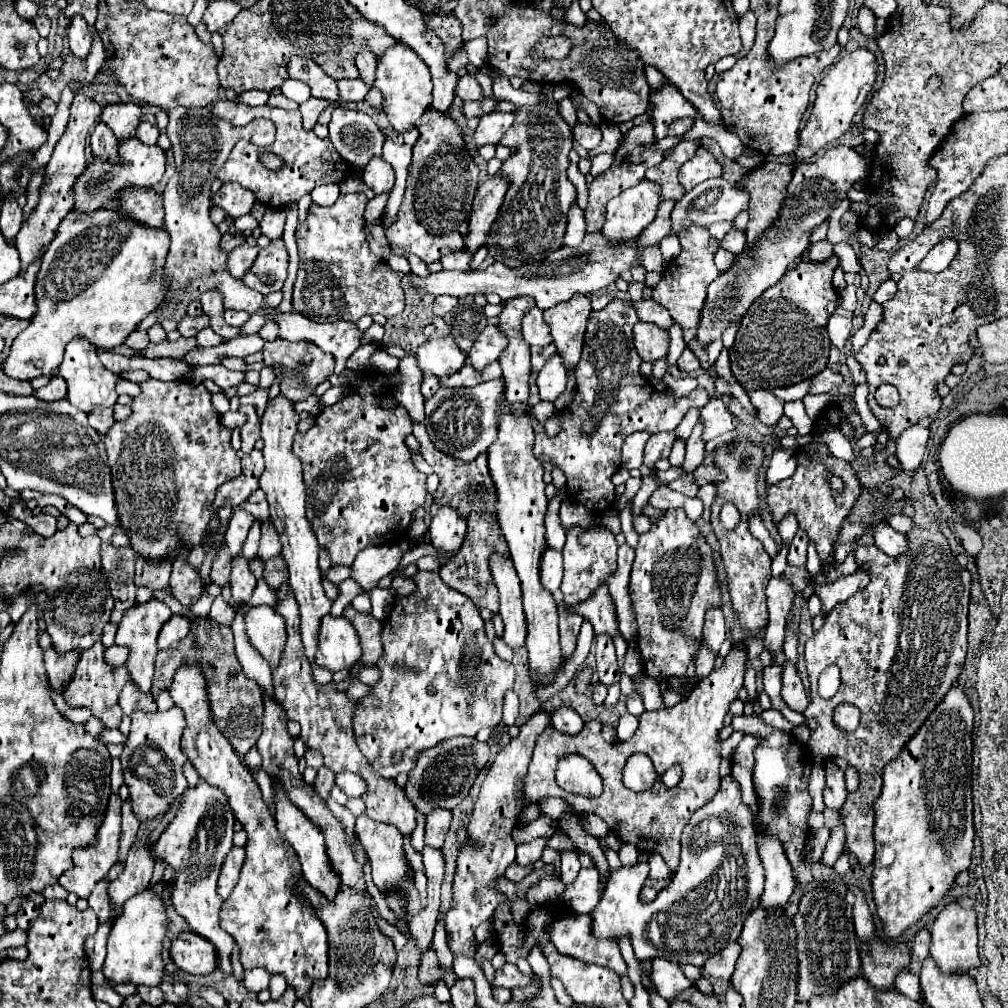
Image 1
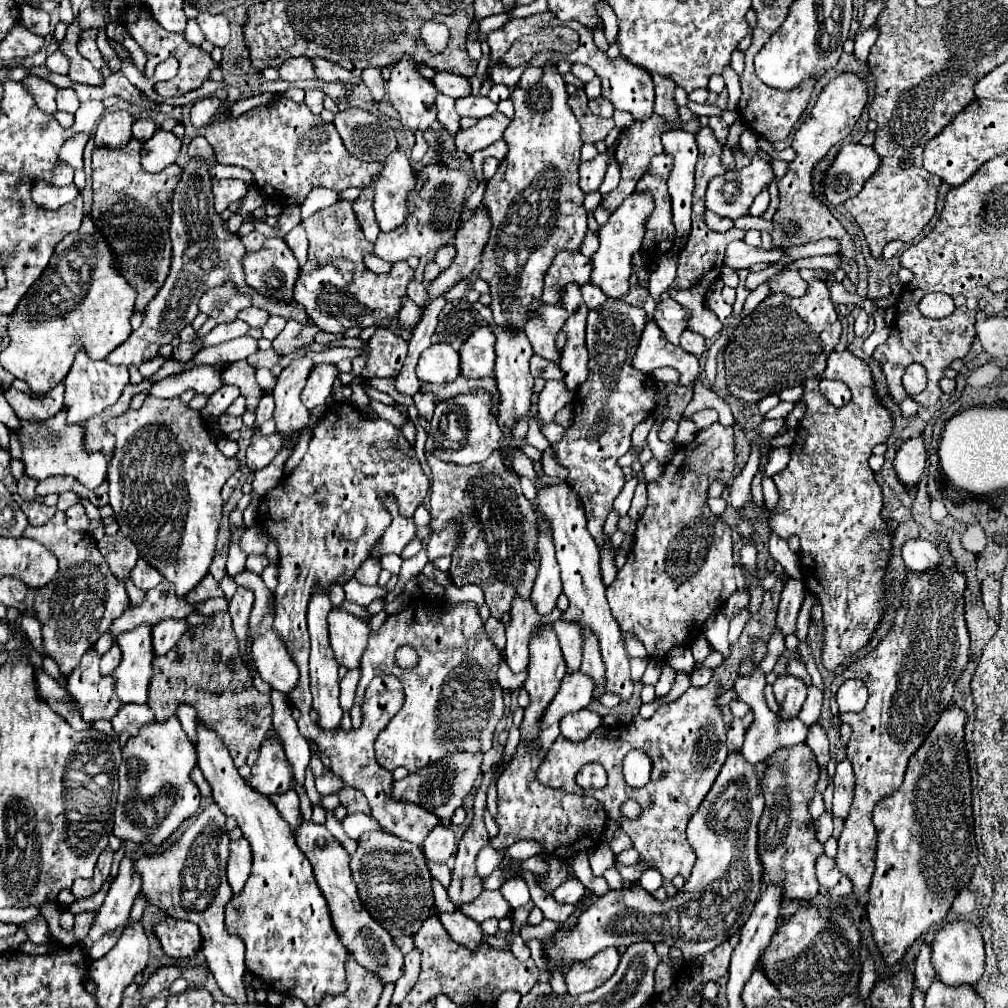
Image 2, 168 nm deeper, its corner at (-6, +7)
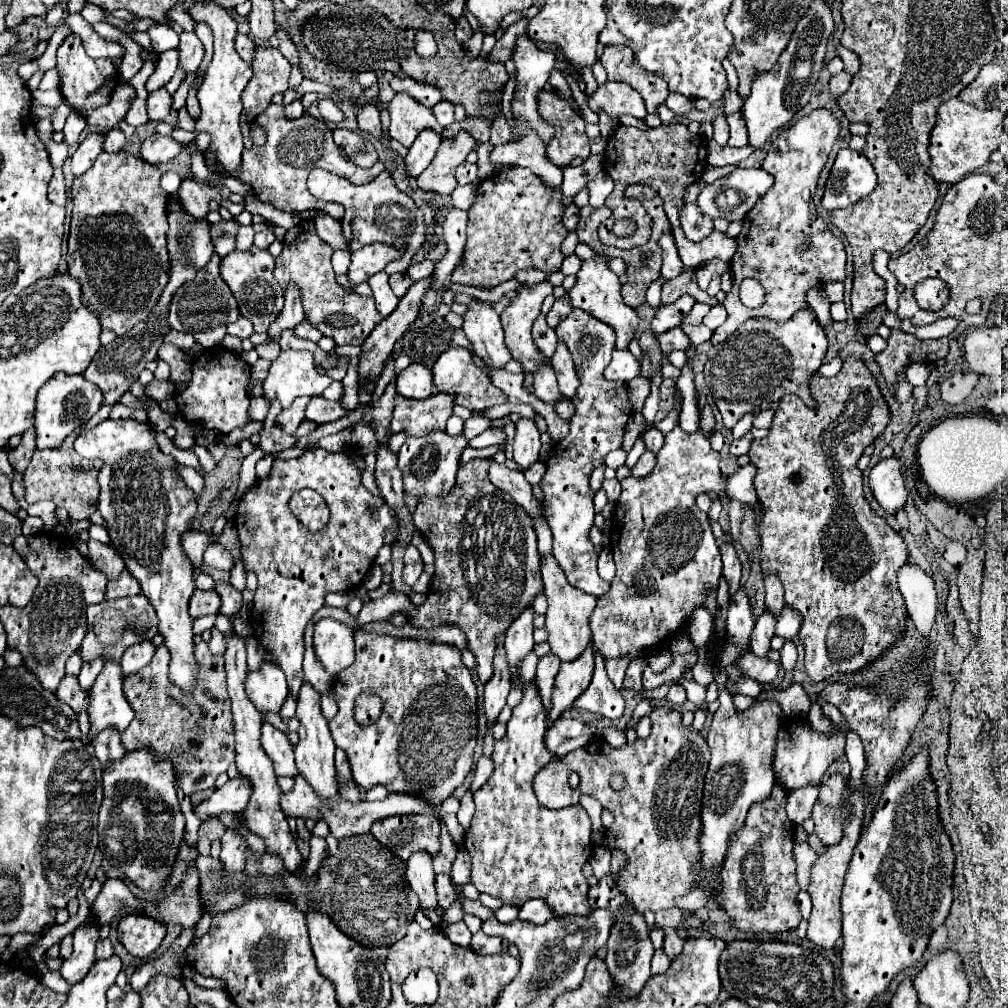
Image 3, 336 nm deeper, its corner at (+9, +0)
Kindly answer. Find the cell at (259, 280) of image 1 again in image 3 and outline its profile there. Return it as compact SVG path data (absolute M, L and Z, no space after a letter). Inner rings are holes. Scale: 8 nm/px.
M252 246L248 252L234 250L220 262L220 276L232 290L234 298L238 300L240 314L254 324L254 332L266 332L268 326L280 314L280 308L284 306L284 292L272 272L274 272L274 256L268 250L260 250L256 246Z

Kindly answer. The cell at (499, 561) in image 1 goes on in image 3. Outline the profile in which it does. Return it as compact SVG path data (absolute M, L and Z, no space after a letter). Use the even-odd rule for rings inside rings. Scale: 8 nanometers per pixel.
M496 648L494 654L494 674L484 686L484 710L490 722L496 720L500 710L506 704L506 696L510 692L510 672L508 672L508 660L506 650Z

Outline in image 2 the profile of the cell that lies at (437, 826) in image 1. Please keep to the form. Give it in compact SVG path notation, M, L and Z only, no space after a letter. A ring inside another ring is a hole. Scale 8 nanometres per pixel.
M437 825L435 831L431 831L423 843L425 859L433 863L447 863L453 851L455 851L455 835L445 825Z

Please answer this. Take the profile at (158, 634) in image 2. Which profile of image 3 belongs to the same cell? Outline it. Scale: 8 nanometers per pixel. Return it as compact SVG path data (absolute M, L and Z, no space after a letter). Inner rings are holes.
M142 640L138 644L132 644L132 648L128 648L122 656L122 670L126 676L130 676L132 672L138 672L140 668L144 668L152 656L156 652L156 646L152 640Z

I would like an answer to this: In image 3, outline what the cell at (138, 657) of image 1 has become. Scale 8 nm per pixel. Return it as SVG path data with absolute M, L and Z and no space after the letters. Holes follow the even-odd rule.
M106 660L104 670L98 674L94 686L90 688L88 716L92 728L88 738L96 736L100 730L108 726L124 730L132 722L134 712L124 696L122 686L124 686L122 664L116 660Z

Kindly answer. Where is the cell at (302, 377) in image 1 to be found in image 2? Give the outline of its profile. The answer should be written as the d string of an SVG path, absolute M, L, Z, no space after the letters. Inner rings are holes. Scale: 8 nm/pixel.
M317 365L317 367L313 367L313 371L307 379L307 385L303 389L303 395L301 395L301 399L303 399L303 403L309 411L315 409L315 407L333 403L327 397L331 395L335 377L337 377L337 367L335 365Z

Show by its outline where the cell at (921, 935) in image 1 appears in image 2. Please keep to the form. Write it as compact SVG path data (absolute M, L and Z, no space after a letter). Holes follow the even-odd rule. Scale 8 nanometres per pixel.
M923 945L919 957L915 959L915 987L919 991L927 991L935 979L935 969L931 967L931 947Z

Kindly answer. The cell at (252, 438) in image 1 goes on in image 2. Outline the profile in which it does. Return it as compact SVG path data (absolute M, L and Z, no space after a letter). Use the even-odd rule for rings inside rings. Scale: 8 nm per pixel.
M265 393L263 399L261 399L259 405L257 405L257 411L255 411L255 415L257 415L257 425L269 421L269 419L273 417L273 409L275 409L273 397L271 397L271 393Z

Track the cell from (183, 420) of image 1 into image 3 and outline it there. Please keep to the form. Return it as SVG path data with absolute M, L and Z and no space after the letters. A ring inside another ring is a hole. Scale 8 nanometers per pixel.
M102 420L98 426L82 432L76 442L74 450L82 458L100 458L104 460L104 466L98 472L98 484L100 484L100 496L98 496L98 512L106 520L106 528L110 534L110 542L116 548L116 552L122 556L124 564L132 572L132 576L140 582L142 594L150 600L158 614L158 632L164 636L164 644L170 648L172 660L170 660L170 680L184 692L192 692L192 684L196 682L196 660L194 660L194 642L192 642L192 618L188 614L188 602L194 586L194 568L188 556L182 548L182 536L190 532L190 524L196 518L198 504L196 494L192 488L188 488L182 480L182 476L176 472L176 460L168 454L164 454L156 442L156 432L150 428L148 422L138 420Z

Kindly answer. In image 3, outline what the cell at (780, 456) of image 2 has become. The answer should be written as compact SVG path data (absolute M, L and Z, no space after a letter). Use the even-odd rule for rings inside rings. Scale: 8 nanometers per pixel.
M674 428L666 434L664 448L656 454L654 470L644 478L624 478L622 494L616 504L614 524L612 524L612 554L616 562L616 576L610 582L610 590L598 598L598 604L590 616L590 630L596 648L606 660L616 660L624 656L640 656L644 650L654 648L658 642L676 634L686 618L708 598L710 590L718 590L718 580L722 576L720 552L714 544L714 534L710 528L708 514L700 512L696 506L696 496L702 493L723 493L729 499L741 501L750 507L758 502L754 489L756 466L740 466L730 478L720 474L720 454L712 450L710 440L704 432L686 434L682 428Z

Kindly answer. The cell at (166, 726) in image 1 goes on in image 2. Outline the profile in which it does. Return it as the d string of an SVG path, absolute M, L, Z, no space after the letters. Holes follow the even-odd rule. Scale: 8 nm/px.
M171 717L165 723L151 723L145 725L137 737L129 737L123 747L123 761L119 765L119 799L115 809L115 827L113 835L121 841L135 841L135 843L153 843L161 845L185 819L193 817L199 809L199 789L191 779L191 769L195 767L197 755L193 743L187 739L185 731L181 729L181 723L177 717ZM133 801L133 807L127 811L127 803Z

